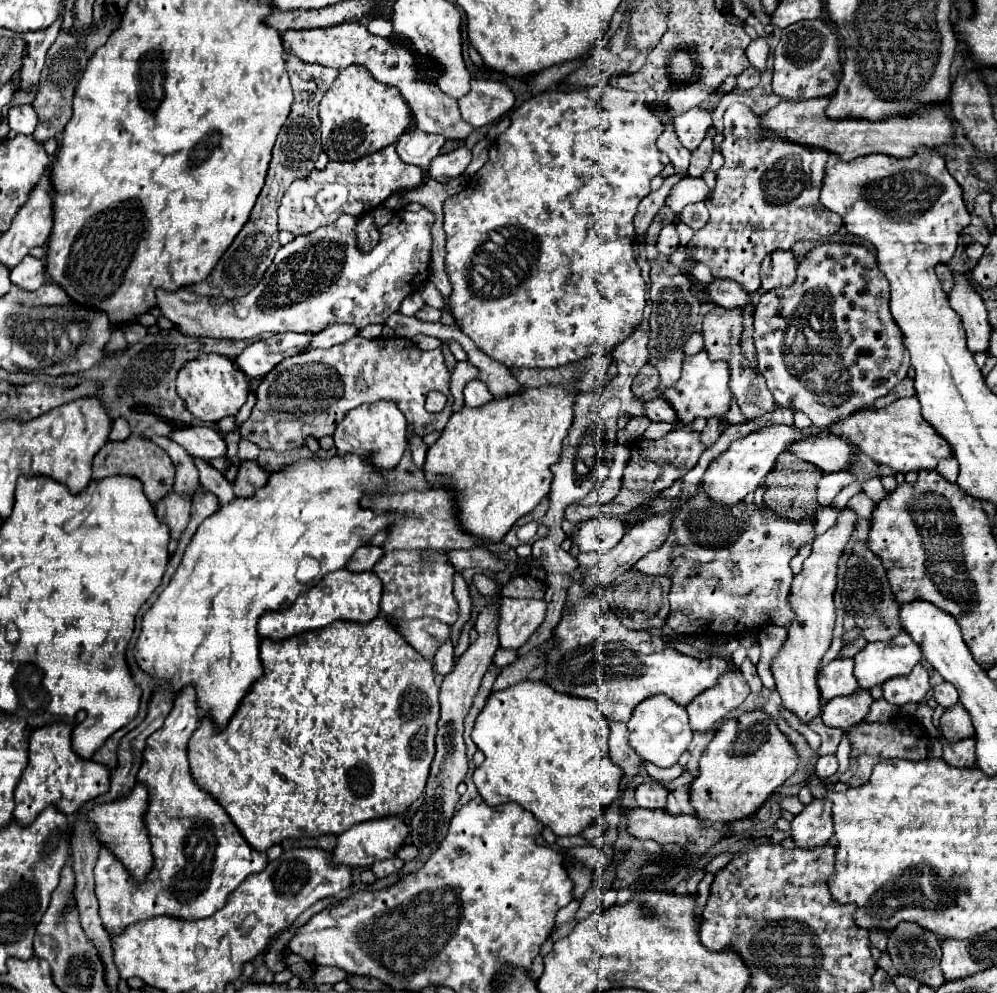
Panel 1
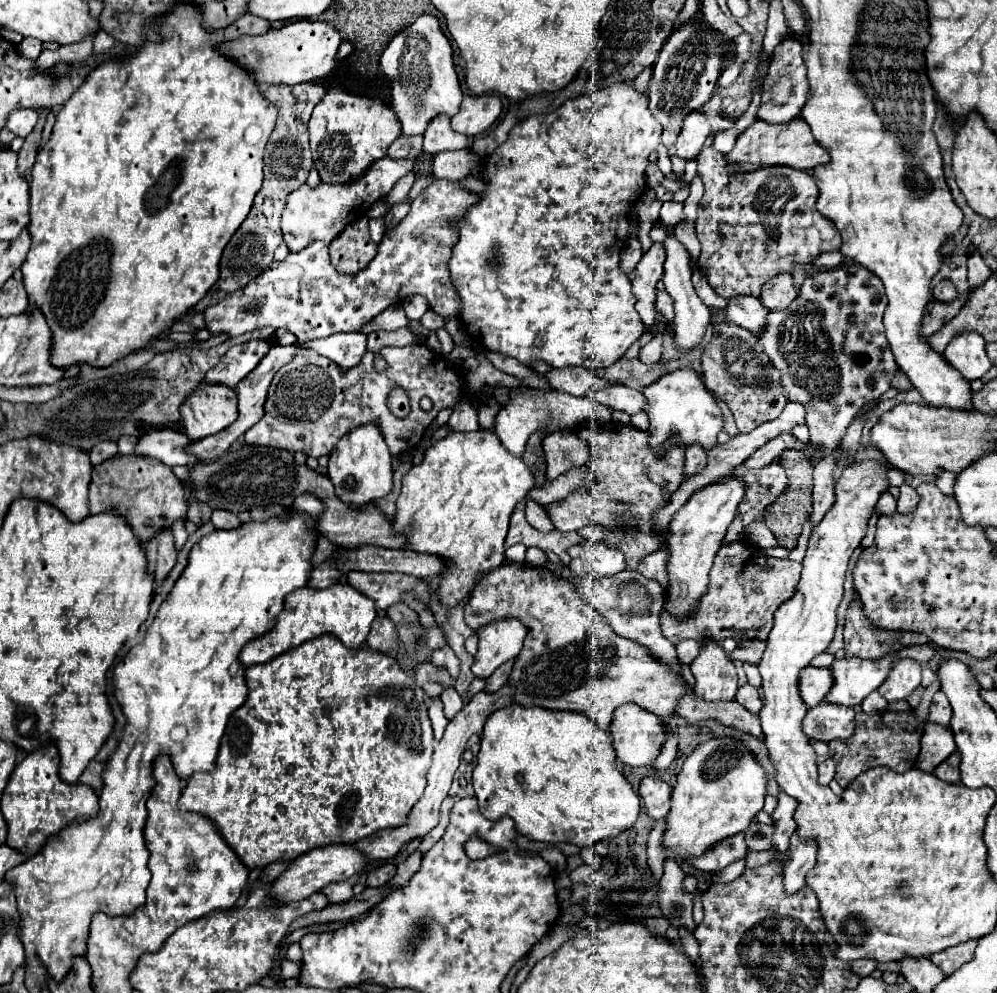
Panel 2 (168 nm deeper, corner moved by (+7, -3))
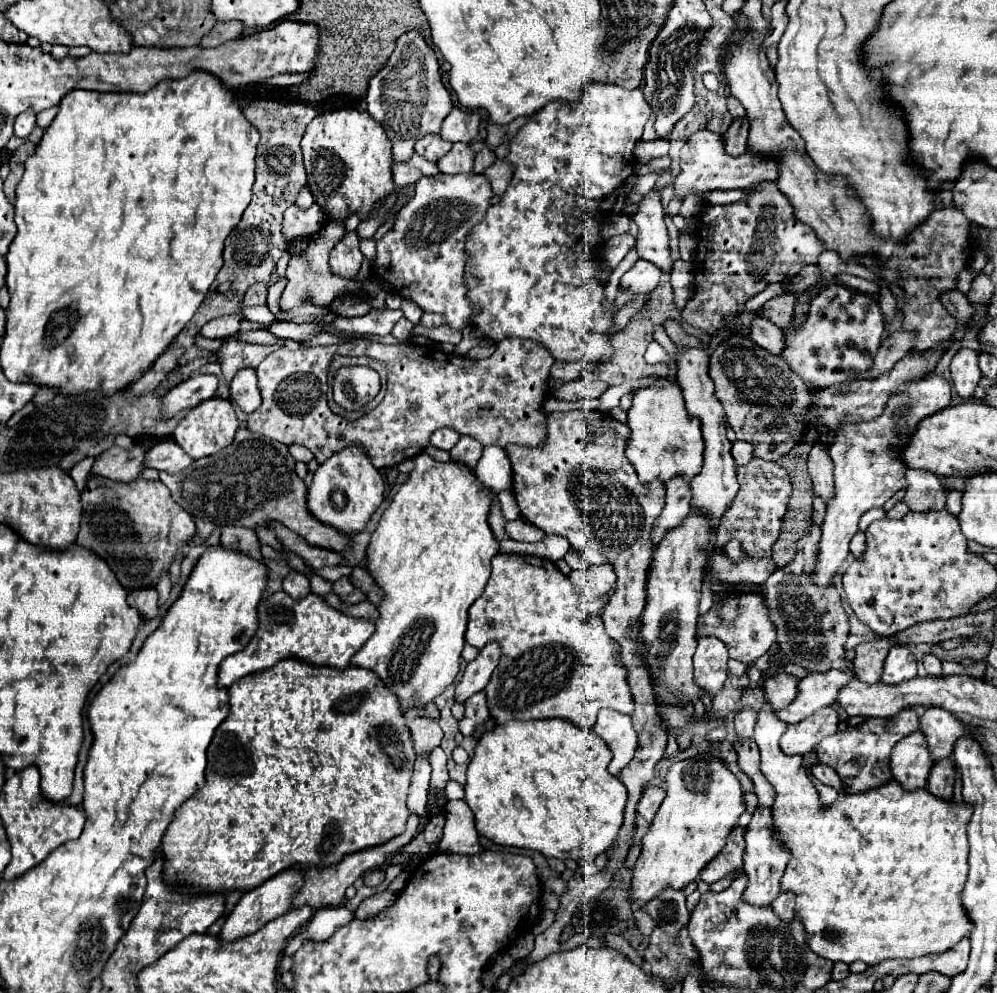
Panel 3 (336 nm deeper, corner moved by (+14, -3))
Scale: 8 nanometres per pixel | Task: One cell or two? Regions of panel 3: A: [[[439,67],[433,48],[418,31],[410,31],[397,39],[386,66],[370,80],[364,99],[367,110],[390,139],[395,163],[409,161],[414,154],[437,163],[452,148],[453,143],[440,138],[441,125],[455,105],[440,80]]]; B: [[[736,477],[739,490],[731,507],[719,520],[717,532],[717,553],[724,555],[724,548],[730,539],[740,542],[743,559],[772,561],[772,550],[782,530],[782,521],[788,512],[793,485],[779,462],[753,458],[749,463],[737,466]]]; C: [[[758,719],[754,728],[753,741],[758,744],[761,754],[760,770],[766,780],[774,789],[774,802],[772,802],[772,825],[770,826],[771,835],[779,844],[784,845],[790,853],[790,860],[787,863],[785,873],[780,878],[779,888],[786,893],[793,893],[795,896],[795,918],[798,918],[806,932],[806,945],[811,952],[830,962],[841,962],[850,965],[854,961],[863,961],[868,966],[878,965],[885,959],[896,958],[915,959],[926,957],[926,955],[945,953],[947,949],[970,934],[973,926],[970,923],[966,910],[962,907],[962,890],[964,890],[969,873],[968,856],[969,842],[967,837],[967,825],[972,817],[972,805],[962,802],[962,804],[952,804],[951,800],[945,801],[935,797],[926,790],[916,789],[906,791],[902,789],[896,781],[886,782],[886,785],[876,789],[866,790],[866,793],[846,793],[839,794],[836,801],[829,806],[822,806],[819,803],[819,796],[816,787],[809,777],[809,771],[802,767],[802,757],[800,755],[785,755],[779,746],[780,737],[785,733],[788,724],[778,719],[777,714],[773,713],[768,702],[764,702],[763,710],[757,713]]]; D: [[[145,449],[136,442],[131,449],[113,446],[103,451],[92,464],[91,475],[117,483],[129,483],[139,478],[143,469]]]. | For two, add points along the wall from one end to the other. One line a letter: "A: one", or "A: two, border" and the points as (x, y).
A: two, border (439, 134), (430, 133), (422, 136), (414, 144), (415, 153)
B: one
C: one
D: one

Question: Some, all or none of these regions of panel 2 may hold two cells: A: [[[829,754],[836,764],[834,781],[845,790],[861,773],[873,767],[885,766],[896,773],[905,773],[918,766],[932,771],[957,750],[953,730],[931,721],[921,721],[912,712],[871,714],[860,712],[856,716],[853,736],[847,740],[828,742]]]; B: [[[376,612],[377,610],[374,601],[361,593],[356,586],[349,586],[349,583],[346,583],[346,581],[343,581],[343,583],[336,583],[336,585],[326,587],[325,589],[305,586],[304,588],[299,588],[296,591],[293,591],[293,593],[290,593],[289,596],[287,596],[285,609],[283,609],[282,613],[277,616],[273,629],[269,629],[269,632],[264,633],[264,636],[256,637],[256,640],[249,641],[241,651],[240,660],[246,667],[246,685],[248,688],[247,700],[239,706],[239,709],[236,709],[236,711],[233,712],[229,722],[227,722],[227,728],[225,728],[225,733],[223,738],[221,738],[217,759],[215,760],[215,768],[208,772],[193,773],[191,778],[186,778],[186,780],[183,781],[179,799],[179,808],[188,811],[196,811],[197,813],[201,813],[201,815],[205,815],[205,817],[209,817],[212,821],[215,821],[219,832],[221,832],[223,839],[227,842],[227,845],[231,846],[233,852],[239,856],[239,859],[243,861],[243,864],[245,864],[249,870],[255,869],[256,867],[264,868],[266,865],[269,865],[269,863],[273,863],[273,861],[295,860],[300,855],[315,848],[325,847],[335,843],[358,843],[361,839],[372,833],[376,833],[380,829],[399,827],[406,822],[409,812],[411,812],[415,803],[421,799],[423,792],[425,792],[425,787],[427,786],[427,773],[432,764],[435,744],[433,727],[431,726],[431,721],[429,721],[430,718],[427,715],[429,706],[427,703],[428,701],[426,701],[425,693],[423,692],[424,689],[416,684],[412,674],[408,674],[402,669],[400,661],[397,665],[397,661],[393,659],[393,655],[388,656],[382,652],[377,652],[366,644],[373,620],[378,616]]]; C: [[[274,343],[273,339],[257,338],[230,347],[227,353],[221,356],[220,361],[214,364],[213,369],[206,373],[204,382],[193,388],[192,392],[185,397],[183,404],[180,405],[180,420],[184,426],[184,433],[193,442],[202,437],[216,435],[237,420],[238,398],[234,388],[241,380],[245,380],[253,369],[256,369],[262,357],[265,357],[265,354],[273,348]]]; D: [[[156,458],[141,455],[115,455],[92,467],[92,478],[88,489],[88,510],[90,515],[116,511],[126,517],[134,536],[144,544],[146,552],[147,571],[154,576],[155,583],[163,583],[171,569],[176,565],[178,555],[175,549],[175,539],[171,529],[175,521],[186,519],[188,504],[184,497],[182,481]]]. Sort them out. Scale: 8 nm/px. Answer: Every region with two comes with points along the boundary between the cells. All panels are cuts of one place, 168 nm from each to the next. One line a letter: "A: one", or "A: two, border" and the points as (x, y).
A: two, border (924, 722), (919, 744), (916, 765)
B: two, border (365, 644), (351, 648), (332, 634), (321, 634), (266, 662), (246, 668)
C: two, border (203, 382), (221, 383), (233, 388)
D: two, border (170, 528), (161, 528), (144, 544)

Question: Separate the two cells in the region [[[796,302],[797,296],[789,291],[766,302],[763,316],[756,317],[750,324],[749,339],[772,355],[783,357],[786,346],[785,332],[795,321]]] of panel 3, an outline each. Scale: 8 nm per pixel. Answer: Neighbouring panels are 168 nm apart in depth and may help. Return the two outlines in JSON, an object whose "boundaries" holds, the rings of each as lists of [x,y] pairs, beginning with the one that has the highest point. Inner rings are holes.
{"boundaries":[[[[789,291],[782,293],[774,299],[766,302],[763,306],[763,316],[768,321],[777,325],[779,329],[787,331],[789,327],[792,327],[795,319],[795,303],[797,302],[797,296]]],[[[764,316],[756,317],[750,325],[750,340],[772,355],[783,357],[786,346],[785,330],[779,329],[777,325],[768,321]]]]}

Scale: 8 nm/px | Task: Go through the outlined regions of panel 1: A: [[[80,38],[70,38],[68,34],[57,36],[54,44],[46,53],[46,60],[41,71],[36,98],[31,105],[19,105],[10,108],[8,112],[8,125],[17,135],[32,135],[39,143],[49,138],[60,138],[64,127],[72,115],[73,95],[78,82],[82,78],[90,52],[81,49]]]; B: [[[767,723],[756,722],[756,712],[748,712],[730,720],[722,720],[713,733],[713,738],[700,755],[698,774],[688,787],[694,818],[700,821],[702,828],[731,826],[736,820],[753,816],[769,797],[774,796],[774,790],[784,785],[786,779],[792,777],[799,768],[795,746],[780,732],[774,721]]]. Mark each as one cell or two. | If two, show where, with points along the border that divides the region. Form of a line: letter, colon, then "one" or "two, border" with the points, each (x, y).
A: two, border (31, 105), (38, 118), (32, 134)
B: one

